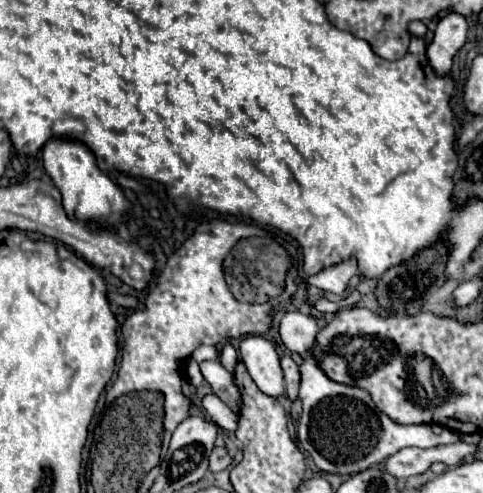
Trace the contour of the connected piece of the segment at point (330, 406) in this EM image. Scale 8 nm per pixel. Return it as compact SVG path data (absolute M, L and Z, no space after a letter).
M285 313L279 325L281 339L285 347L293 353L301 355L301 391L299 399L303 401L301 421L297 427L299 443L313 457L315 465L327 473L353 475L367 469L373 463L381 463L383 459L399 453L407 447L435 447L461 441L461 433L451 429L443 429L441 435L435 435L429 425L397 425L391 417L385 417L375 405L365 389L357 389L351 385L337 385L337 381L325 377L317 359L313 355L313 345L317 345L319 325L311 315L301 313Z

